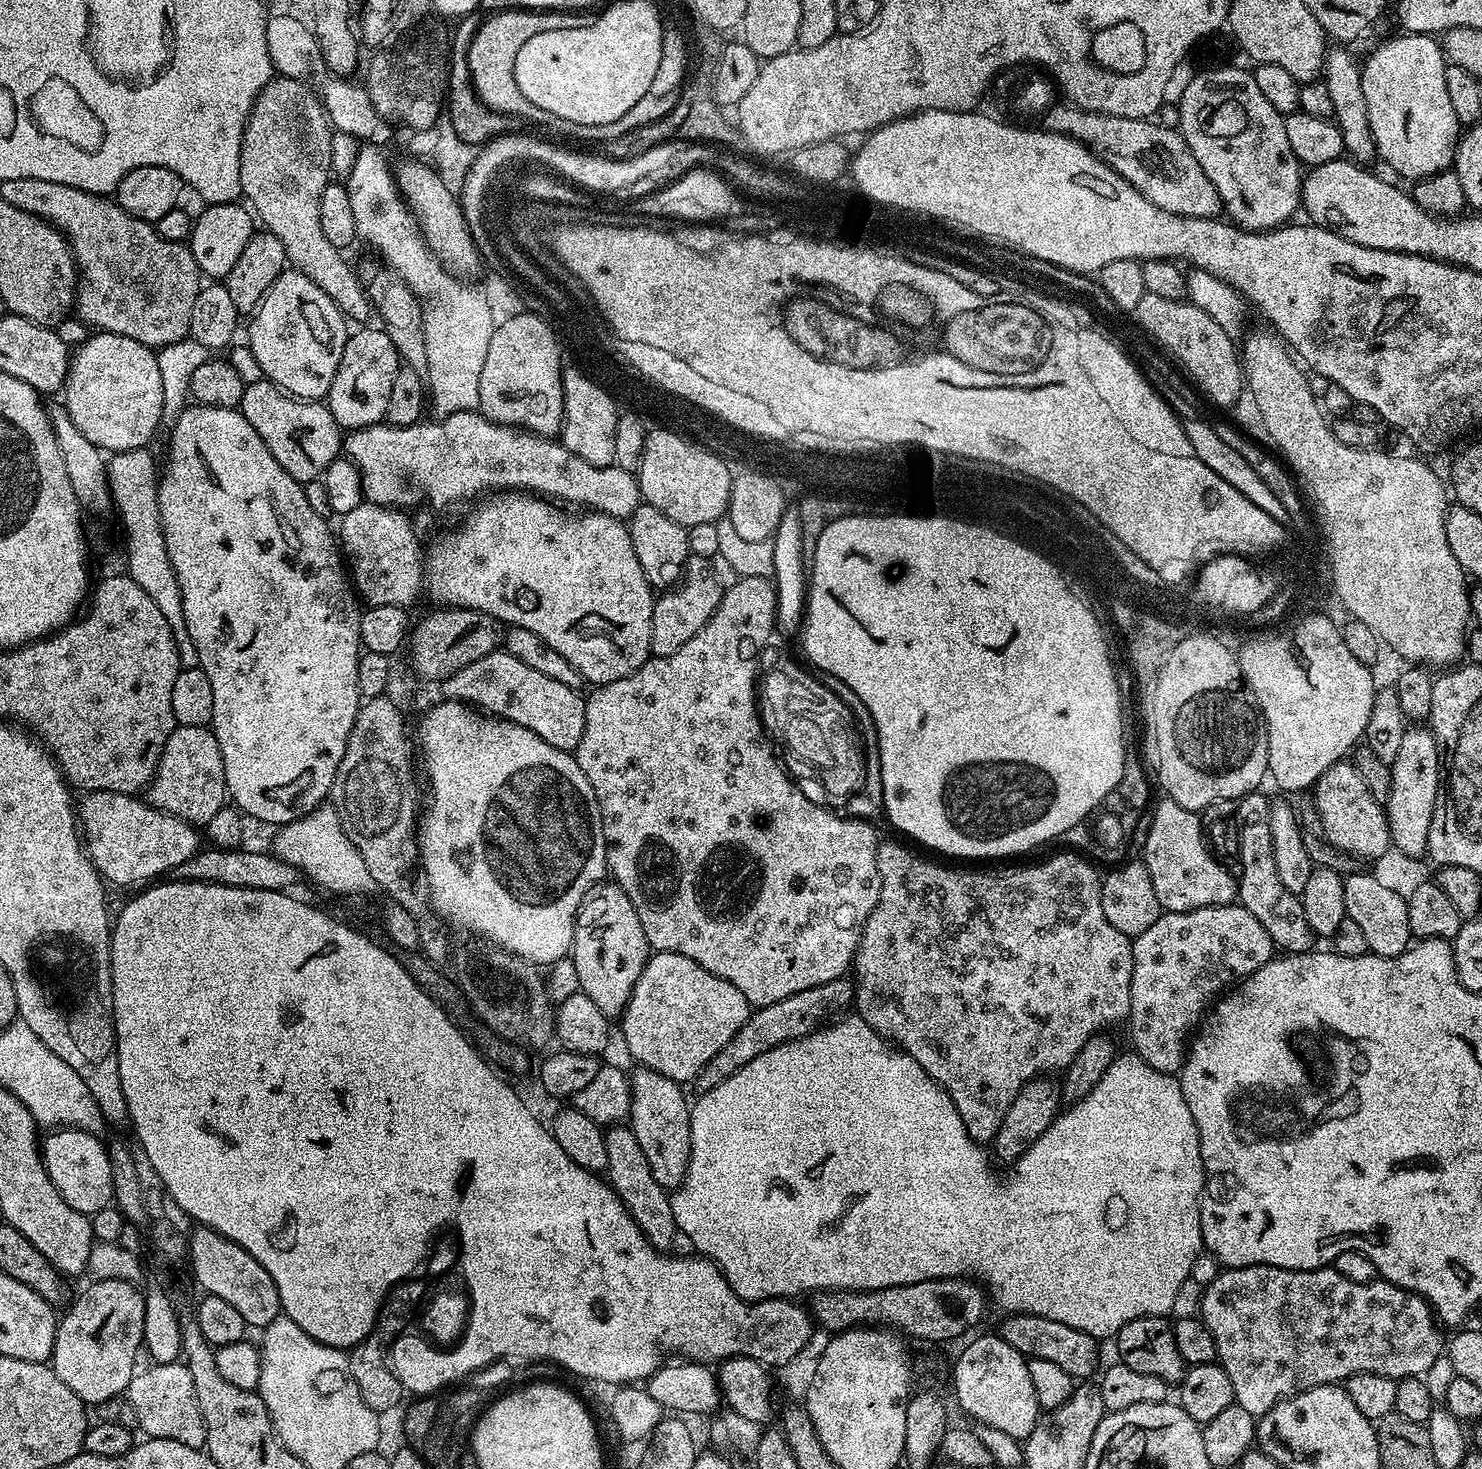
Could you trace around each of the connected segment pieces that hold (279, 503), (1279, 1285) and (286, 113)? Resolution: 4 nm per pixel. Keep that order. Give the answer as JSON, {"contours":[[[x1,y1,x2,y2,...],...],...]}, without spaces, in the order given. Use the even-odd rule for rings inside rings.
{"contours":[[[193,403,191,406,185,407,184,411,179,413,175,419,176,425,173,426,172,437,168,440,168,465,165,468,163,465,162,475,159,477,158,510,162,518,162,534,166,538,166,552,170,554,170,562,174,566,174,574,178,578,178,588,182,590,182,614,186,618,186,630,190,630,190,642,194,642,194,650,198,650,199,668,204,671,206,678,210,678,210,686,214,690,214,714,210,727,216,736,222,754,224,787,231,803,239,808,245,817,253,816,254,819,261,820,264,824,274,824,273,826,285,825,309,815,329,799,334,774,342,762,342,754,346,754,350,730,354,730,354,722,358,718,362,703,362,697,358,690,358,662,362,651,360,643,360,613,362,608,358,603,357,593,346,575,346,564,342,559,337,537,334,535,333,529,332,532,328,529,329,521,323,516,314,514,310,502,306,502,304,485,294,478,290,478,290,474,286,474,286,470,282,470,282,466,278,466,278,462,274,462,274,454,270,454,270,450,266,450,266,442,262,442,262,438,258,438,258,430,254,430,254,426,250,426,250,422,246,422,242,413,235,408,215,408,214,406]],[[1251,1264,1245,1268,1224,1268,1221,1276,1216,1276,1212,1280,1212,1285,1204,1292,1204,1297,1200,1300,1199,1319,1210,1330,1216,1347,1216,1360,1230,1374,1230,1382,1234,1385,1234,1398,1236,1403,1242,1406,1254,1417,1264,1416,1269,1412,1279,1400,1284,1400,1288,1396,1296,1396,1299,1392,1310,1390,1319,1384,1340,1384,1354,1374,1369,1372,1379,1376,1388,1376,1392,1380,1405,1380,1408,1376,1423,1377,1426,1370,1445,1351,1444,1340,1440,1337,1442,1331,1433,1311,1432,1305,1422,1299,1417,1292,1408,1292,1405,1288,1400,1288,1397,1284,1391,1284,1389,1280,1375,1278,1369,1284,1359,1284,1356,1280,1351,1280,1348,1276,1343,1276,1340,1272,1335,1272,1335,1267,1325,1266,1322,1268,1311,1268,1305,1272,1295,1272,1289,1268,1275,1268,1269,1264]],[[277,75,258,94,252,107,250,118,244,127,242,138,242,154,240,155,240,181,242,196,250,205,255,219,260,220,265,229,282,242,282,250,286,250,288,264,306,278,314,282,314,286,330,294,330,302,338,306,349,321,364,322,368,315,373,315,374,307,360,282,357,269,344,261,339,247,326,239,322,234,322,218,318,218,318,202,322,198,322,190,330,183,333,175,331,166,331,138,334,129,329,123,328,115,321,103,321,97,307,83,292,80,290,77]]]}

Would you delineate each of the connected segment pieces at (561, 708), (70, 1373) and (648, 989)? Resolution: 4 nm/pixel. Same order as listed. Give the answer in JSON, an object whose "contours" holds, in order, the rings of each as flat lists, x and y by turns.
{"contours":[[[503,650,486,654,486,658,470,662,470,666,462,666,458,674,443,681,442,688,447,699,473,705,501,720,526,726,526,730,534,730,542,742,550,742,550,746,563,752,575,753,578,742,582,742,582,730,586,726,585,697,577,689,546,678,546,674,526,666,526,662,518,662,518,658]],[[98,1281,88,1286,68,1313,59,1317,50,1367,85,1405,95,1406,125,1395,137,1371,136,1355,144,1342,144,1292,130,1281]],[[652,952,618,1024,624,1035,624,1044,628,1047,629,1054,636,1059,637,1065,658,1070,658,1074,666,1074,666,1078,677,1082,692,1082,700,1075,706,1062,710,1062,710,1058,714,1058,714,1054,718,1054,718,1050,722,1050,722,1046,726,1046,730,1038,742,1030,749,1015,750,1006,742,990,730,986,730,982,710,974,710,970,698,966,698,962,682,954]]]}

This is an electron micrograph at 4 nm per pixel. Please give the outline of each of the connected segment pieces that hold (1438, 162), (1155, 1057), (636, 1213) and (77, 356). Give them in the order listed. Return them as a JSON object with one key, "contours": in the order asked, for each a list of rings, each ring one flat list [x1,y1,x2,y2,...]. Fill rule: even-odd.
{"contours":[[[1399,34,1393,40,1380,44,1363,61,1362,94,1366,94,1366,114,1370,114,1370,130,1374,134,1376,155,1385,160,1408,182,1415,182,1447,172,1456,159,1456,145,1460,142,1462,125,1450,106,1446,91,1446,57,1439,39,1428,34]],[[1239,902,1206,906,1189,912,1161,911,1154,926,1142,930,1142,934,1132,940,1132,981,1126,1027,1132,1031,1135,1055,1154,1066,1154,1070,1179,1073,1180,1067,1184,1065,1190,1037,1213,1001,1229,986,1266,966,1273,956,1274,945,1270,934,1266,934,1258,918,1254,918,1254,914,1250,914,1250,910,1243,908]],[[612,1126,605,1131,607,1183,611,1184,618,1198,628,1208,628,1213,638,1222,649,1242,656,1248,668,1250,675,1240,678,1240,678,1229,674,1222,672,1197,669,1189,662,1187,658,1178,650,1170,650,1162,646,1162,646,1154,642,1154,642,1146,638,1146,638,1138,634,1138,631,1127]],[[96,332,89,335,85,342,79,344,79,346,73,351,69,361,68,378,64,387,64,405,68,413,74,418,74,424,78,426,78,430,85,434,86,438,90,442,94,442,98,445,101,451,115,454,118,452,129,452,132,449,145,448,150,444,150,440,157,432,164,411,166,412,165,402,165,388,164,388,164,376,161,374,161,370,158,367,156,358,156,352,153,349,146,347,144,343,135,342,134,338,127,338,125,335,114,334,113,332]]]}

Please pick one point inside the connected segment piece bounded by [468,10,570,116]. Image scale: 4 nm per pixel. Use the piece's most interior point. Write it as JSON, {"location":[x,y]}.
{"location":[496,43]}

